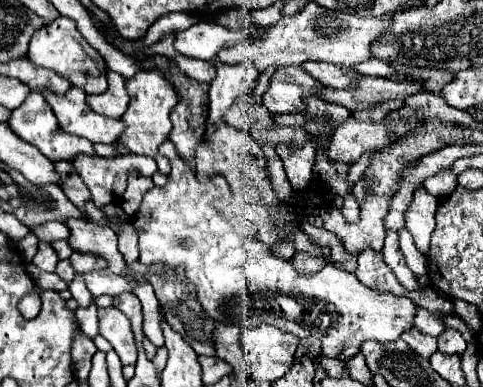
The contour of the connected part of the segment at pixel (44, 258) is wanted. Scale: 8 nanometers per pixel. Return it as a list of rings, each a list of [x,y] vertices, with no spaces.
[[[45,242],[39,244],[39,252],[31,260],[33,266],[37,266],[39,270],[45,270],[45,272],[55,272],[57,262],[59,262],[59,258],[57,258],[55,250],[49,244],[45,244]]]

